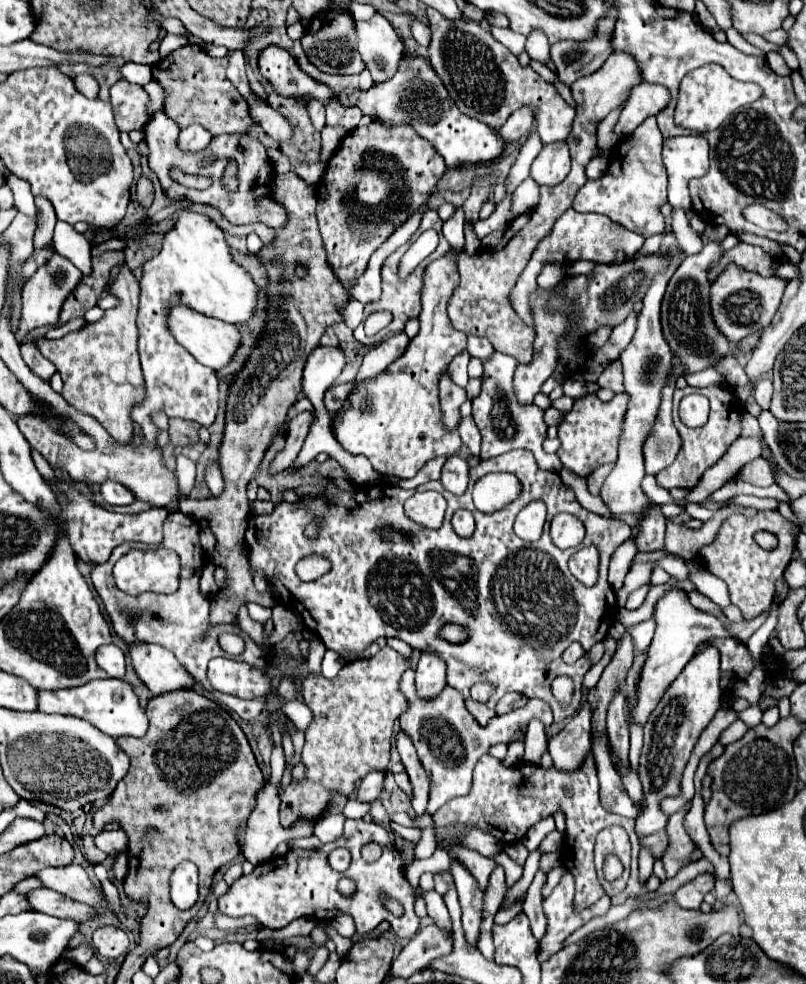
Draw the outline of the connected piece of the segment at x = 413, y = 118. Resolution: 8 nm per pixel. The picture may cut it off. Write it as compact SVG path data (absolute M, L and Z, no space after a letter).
M403 57L399 71L393 79L381 85L373 85L365 93L347 89L345 95L341 95L341 103L359 105L365 115L371 115L373 119L383 121L387 125L413 125L415 131L437 149L437 153L445 159L445 165L451 169L455 169L455 165L461 167L493 161L505 151L505 141L499 137L497 129L491 129L481 121L461 115L455 101L443 87L441 79L437 77L429 61L423 57Z

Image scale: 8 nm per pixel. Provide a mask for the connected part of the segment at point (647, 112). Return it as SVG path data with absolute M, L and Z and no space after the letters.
M647 81L639 83L631 91L629 101L621 111L621 117L613 127L613 131L617 135L631 135L647 117L663 111L669 105L669 101L671 101L669 89L665 89L663 85L655 85Z

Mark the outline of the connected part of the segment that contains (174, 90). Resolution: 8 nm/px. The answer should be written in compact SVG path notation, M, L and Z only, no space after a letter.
M185 45L177 51L173 51L171 55L167 55L165 59L161 59L159 63L153 65L153 79L159 81L159 85L163 85L165 91L165 115L173 121L177 121L177 125L183 129L191 123L199 123L203 125L211 135L221 135L221 133L247 133L247 129L253 125L253 119L249 115L249 105L247 101L241 97L241 93L233 87L233 83L227 79L225 69L227 69L229 59L215 59L211 55L207 55L207 51L201 45Z

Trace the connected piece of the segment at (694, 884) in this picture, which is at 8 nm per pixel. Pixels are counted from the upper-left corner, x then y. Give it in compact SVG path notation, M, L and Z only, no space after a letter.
M707 873L697 875L693 881L677 889L675 893L677 905L683 909L699 909L699 905L703 903L703 895L713 891L713 883L715 883L713 875L707 875Z

